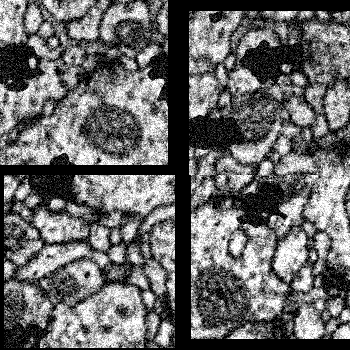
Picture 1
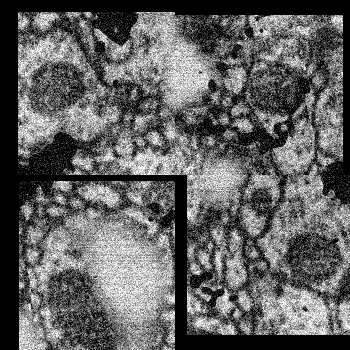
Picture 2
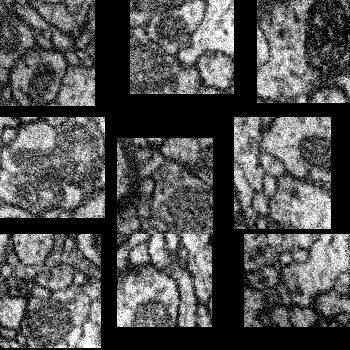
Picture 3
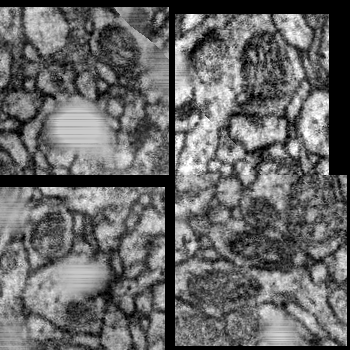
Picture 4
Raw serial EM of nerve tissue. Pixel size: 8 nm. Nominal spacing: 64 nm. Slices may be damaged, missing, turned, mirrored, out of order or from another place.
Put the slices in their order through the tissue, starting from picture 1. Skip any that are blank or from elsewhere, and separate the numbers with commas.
1, 2, 3, 4

